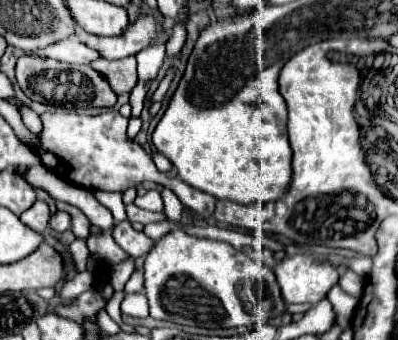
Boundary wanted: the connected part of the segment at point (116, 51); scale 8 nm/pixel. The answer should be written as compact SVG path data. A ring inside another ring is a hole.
M139 16L135 22L131 22L123 34L113 38L99 38L93 34L87 34L85 30L77 28L75 36L79 42L87 44L95 52L99 52L107 60L121 60L127 56L137 56L141 50L155 46L155 44L167 44L169 34L165 28L157 22L155 16Z

